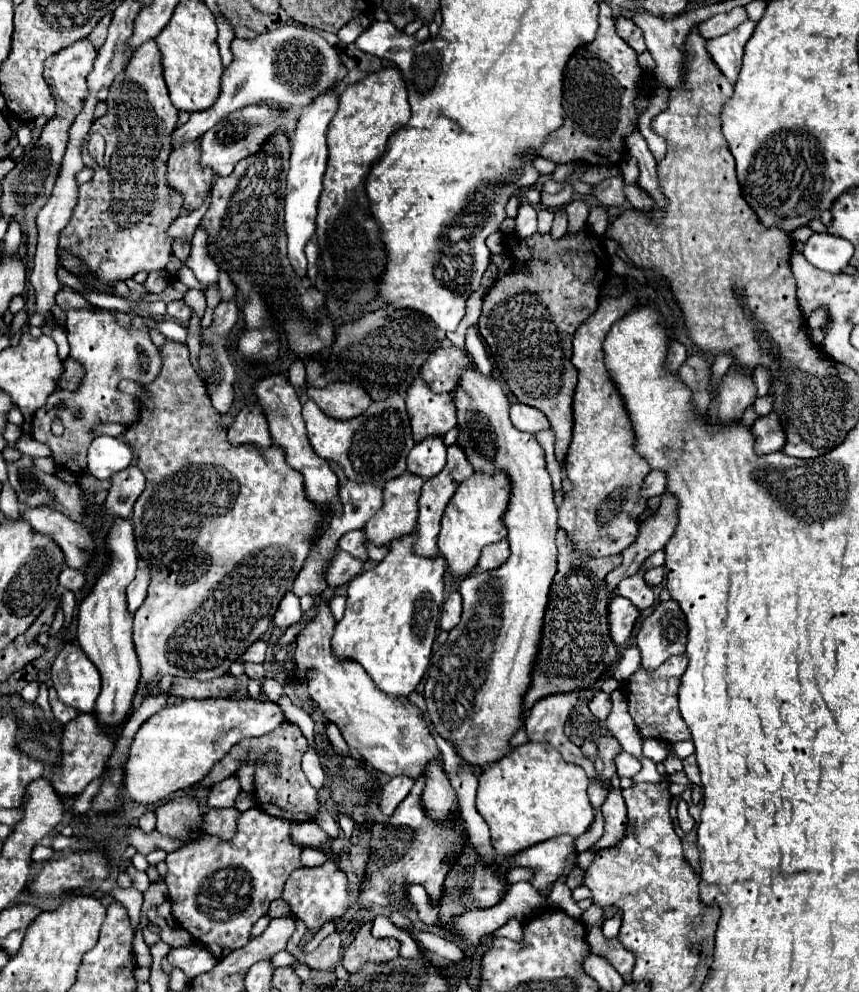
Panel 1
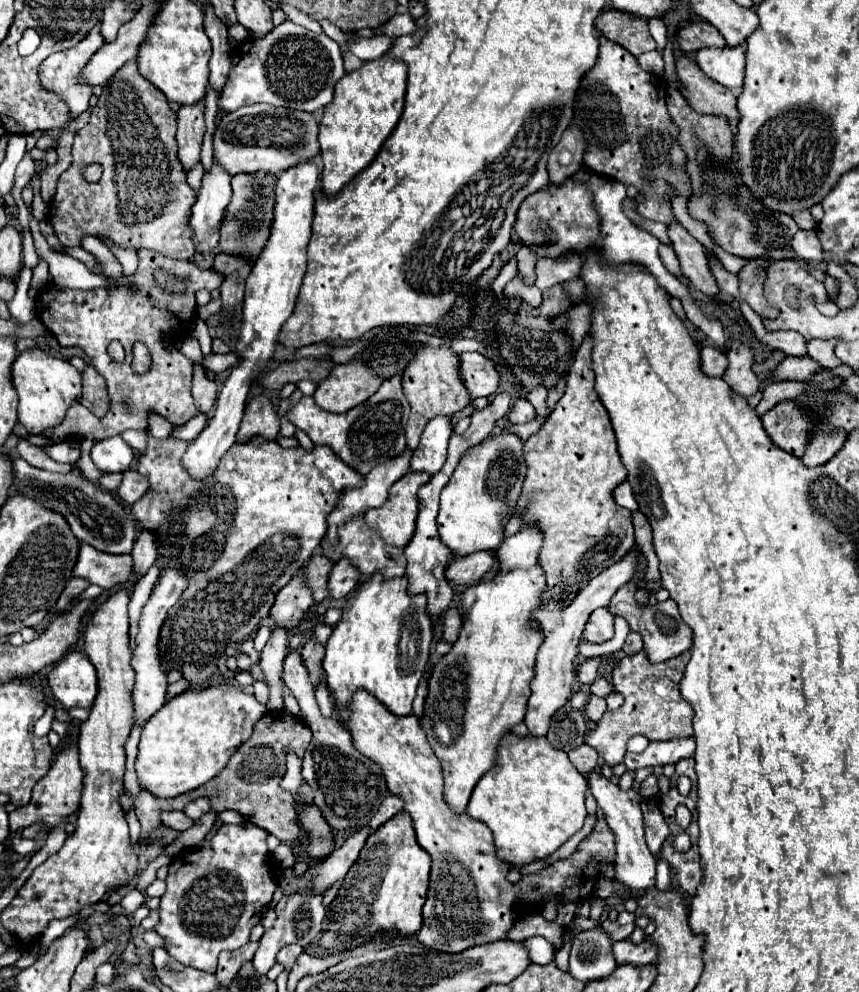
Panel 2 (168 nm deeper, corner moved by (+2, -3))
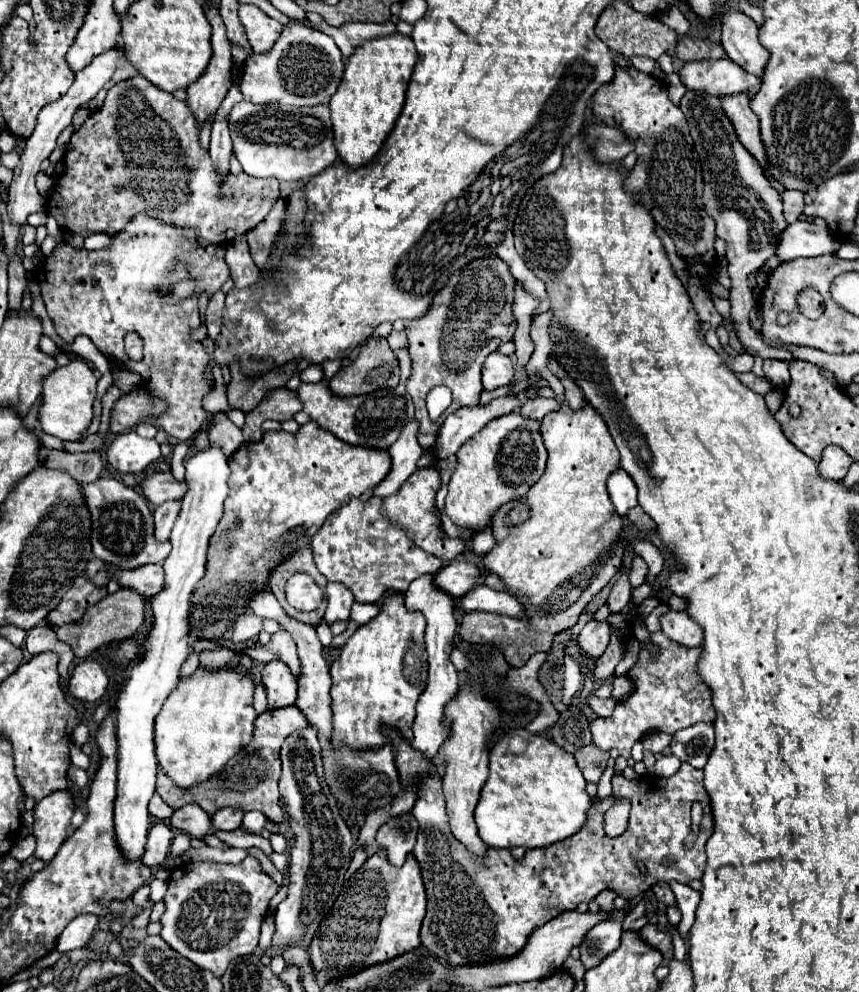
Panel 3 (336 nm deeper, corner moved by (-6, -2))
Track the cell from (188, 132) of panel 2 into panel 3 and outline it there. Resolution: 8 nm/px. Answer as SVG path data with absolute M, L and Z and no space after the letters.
M204 3L204 9L206 9L206 17L208 17L210 25L214 27L214 31L212 31L212 49L214 49L214 53L212 53L210 65L208 65L206 73L202 75L202 79L200 79L200 81L194 81L194 83L186 89L186 93L188 93L186 103L188 103L190 111L194 113L198 127L204 127L204 123L218 111L222 99L226 97L226 91L228 91L230 85L232 85L232 55L230 55L230 41L228 41L228 37L226 37L226 29L224 29L224 25L222 25L222 19L220 19L220 15L218 15L218 9L208 9L206 3Z

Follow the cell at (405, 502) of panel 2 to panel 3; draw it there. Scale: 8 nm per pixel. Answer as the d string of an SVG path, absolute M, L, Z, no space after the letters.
M432 467L428 469L416 469L406 483L398 489L398 493L386 497L382 503L382 515L394 525L406 531L406 535L410 537L410 541L414 541L414 545L418 545L420 549L424 549L426 553L436 555L442 561L452 561L456 555L460 555L464 551L464 543L460 539L450 539L444 537L440 533L440 521L434 515L434 497L440 489L440 473Z

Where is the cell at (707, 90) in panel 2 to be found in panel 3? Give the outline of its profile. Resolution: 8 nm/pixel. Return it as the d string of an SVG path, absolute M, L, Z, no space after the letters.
M746 93L726 95L726 97L720 97L720 101L722 101L722 111L726 113L726 117L730 117L730 123L738 133L738 141L758 159L762 167L766 167L766 153L760 139L758 117L750 109L748 95Z

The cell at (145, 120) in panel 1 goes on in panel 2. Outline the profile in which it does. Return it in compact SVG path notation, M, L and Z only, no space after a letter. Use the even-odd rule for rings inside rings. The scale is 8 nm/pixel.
M126 62L106 84L98 104L90 112L90 122L80 128L72 144L72 166L60 174L58 190L48 204L48 220L54 234L64 246L80 246L80 238L90 234L106 234L122 248L158 250L170 258L190 260L194 256L194 242L190 230L190 214L196 202L196 192L186 182L186 170L178 160L176 146L176 112L168 106L166 96L138 74L138 64ZM86 164L100 164L104 174L100 182L90 184L82 178L80 168Z

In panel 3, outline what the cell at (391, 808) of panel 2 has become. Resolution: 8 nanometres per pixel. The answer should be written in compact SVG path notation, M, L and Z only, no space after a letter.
M404 813L390 819L378 829L376 847L384 847L388 851L388 859L392 865L402 865L416 843L416 835L418 821L412 813Z

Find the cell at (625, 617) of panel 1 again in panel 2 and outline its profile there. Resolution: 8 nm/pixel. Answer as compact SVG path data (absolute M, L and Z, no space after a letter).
M598 608L590 614L590 620L586 622L584 634L588 642L602 644L614 636L614 616L606 608Z

